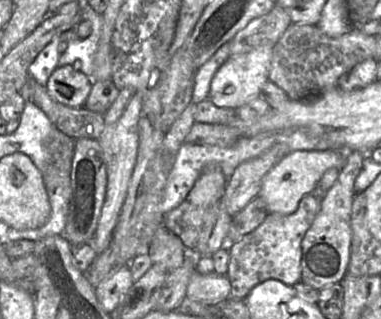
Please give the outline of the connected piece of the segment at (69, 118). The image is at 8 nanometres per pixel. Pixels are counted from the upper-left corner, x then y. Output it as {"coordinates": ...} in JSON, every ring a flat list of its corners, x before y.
{"coordinates":[[29,74,19,94,26,102,32,102,42,110,56,129,73,139,97,139,104,129,103,114,59,103]]}

